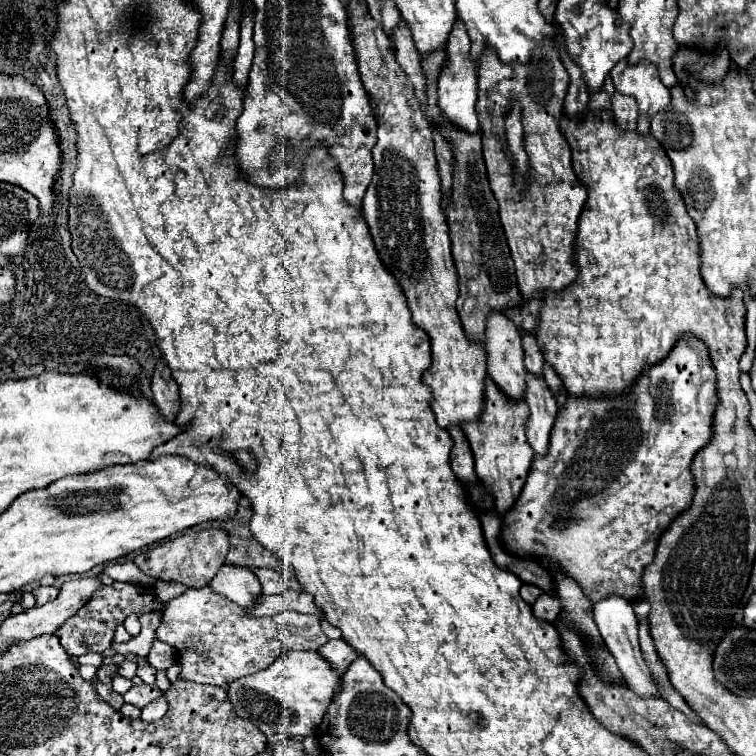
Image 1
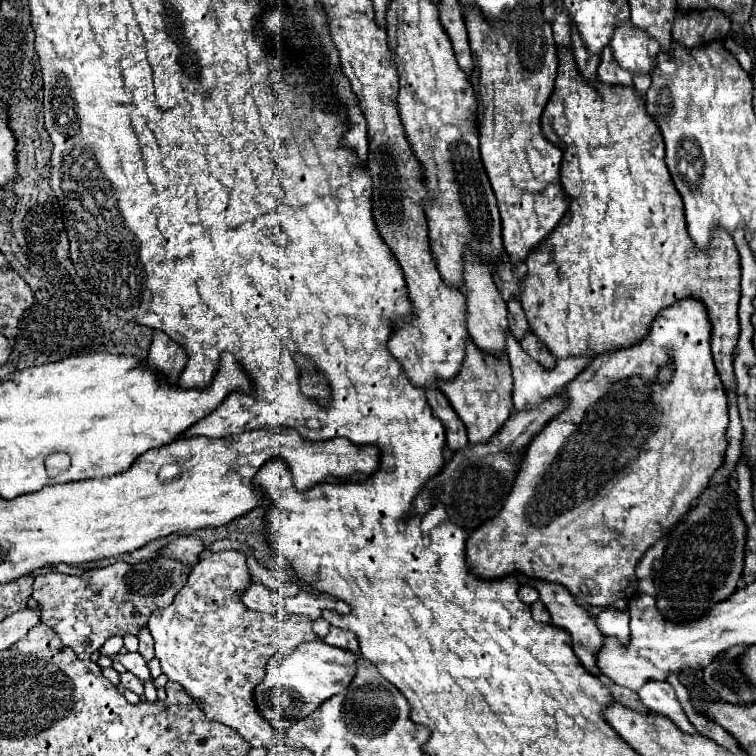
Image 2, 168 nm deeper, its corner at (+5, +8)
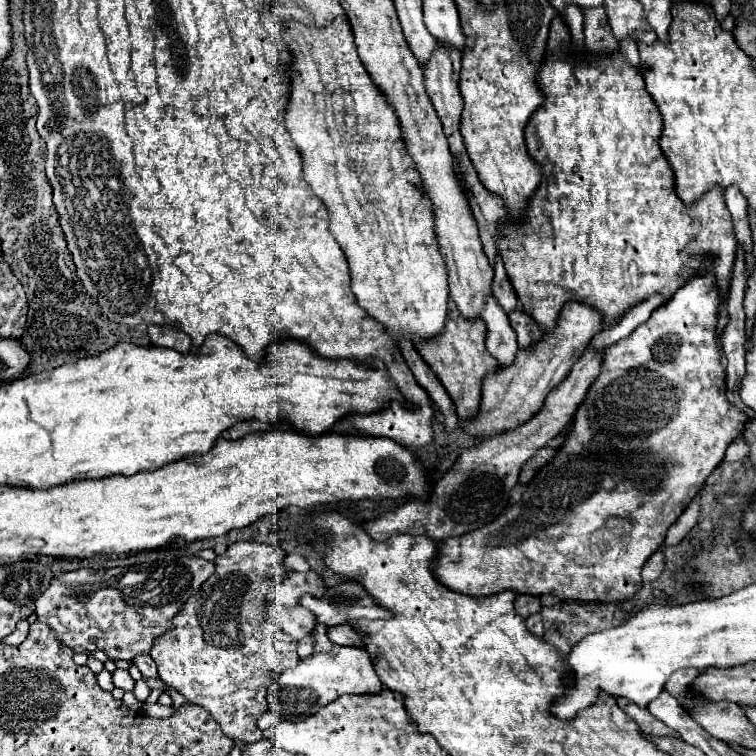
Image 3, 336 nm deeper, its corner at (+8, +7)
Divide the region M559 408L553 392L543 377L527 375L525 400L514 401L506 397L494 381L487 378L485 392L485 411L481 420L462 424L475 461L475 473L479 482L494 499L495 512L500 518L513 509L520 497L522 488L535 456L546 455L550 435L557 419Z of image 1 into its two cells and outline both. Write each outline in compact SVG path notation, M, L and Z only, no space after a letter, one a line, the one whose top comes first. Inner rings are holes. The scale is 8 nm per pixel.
M527 375L525 402L530 408L526 435L535 456L546 455L559 408L543 377Z
M487 378L485 392L485 411L481 420L471 424L462 424L461 429L466 436L475 461L475 473L479 482L494 499L495 512L500 518L513 509L515 501L520 497L522 488L535 458L534 449L530 446L526 435L526 424L530 416L530 408L525 400L514 401L506 397L494 381Z

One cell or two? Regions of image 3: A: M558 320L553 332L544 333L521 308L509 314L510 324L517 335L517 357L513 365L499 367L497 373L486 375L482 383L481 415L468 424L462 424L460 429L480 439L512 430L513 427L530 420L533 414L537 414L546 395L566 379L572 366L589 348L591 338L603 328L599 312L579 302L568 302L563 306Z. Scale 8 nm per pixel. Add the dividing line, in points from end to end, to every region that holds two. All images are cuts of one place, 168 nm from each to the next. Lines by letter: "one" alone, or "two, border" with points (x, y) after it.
A: two, border (545, 333), (539, 341), (526, 348), (519, 349)

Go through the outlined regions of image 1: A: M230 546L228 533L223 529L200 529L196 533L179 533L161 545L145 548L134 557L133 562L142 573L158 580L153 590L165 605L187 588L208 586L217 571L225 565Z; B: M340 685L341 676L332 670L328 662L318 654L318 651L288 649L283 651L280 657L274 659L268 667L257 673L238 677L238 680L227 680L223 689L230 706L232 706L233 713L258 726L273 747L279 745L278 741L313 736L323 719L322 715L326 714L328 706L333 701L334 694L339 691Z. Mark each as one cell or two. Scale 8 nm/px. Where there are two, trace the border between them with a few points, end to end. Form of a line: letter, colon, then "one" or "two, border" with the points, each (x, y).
A: two, border (157, 579), (174, 580), (181, 582), (187, 587)
B: one

